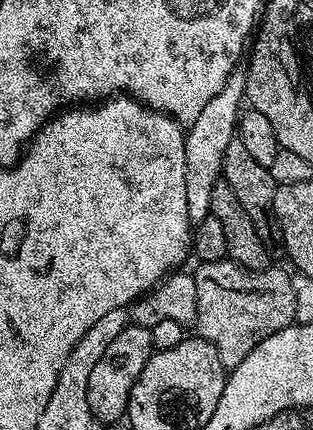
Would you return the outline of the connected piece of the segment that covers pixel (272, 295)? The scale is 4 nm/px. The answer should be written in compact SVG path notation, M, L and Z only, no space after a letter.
M231 260L206 262L197 267L197 270L194 270L194 277L198 312L194 330L199 337L214 344L218 352L218 360L222 360L225 371L231 372L235 366L242 364L242 360L246 360L246 356L250 356L250 352L254 352L254 348L262 344L262 340L266 340L266 336L296 322L294 288L292 287L292 274L289 271L275 270L275 268L247 270Z

